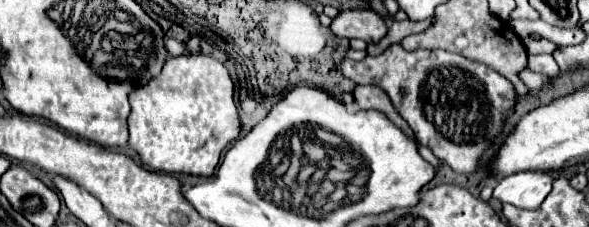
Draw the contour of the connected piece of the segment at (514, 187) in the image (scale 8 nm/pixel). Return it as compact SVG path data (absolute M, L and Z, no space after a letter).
M521 171L499 181L493 197L519 209L537 209L553 189L553 177L545 171Z

